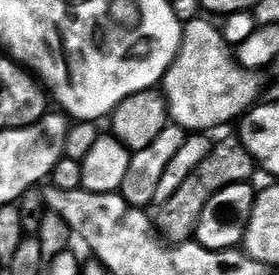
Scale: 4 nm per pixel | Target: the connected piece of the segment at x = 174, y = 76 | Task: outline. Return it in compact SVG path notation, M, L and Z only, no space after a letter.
M202 18L186 20L183 29L183 44L161 84L161 91L167 100L170 118L188 133L211 133L214 127L223 127L226 123L231 122L234 124L260 102L259 94L263 91L261 77L263 75L258 70L243 67L232 44L223 39L222 30L216 24L214 27L211 24L214 22L210 18Z

